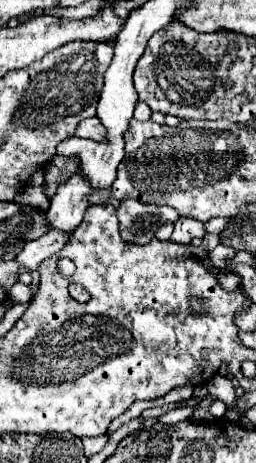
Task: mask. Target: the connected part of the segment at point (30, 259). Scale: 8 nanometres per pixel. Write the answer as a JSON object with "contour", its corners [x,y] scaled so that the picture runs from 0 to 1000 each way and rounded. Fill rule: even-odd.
{"contour":[[[195,497],[172,510],[156,510],[148,518],[117,518],[109,527],[94,527],[86,544],[63,553],[63,566],[102,579],[141,583],[164,562],[234,544],[250,536],[250,527],[266,527],[273,514],[281,514],[281,501],[266,501],[266,510],[242,510],[242,501]]]}

